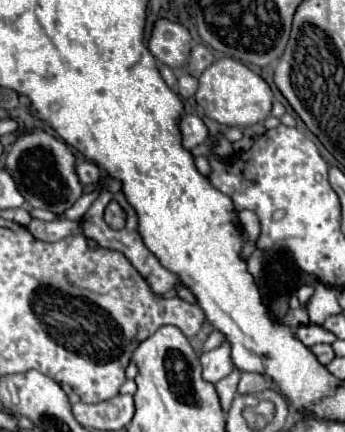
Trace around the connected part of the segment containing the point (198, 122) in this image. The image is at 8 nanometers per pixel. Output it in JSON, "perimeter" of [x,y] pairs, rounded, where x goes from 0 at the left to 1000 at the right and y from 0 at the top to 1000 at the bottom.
{"perimeter":[[[525,266],[519,275],[519,303],[525,303],[525,331],[536,345],[559,345],[600,322],[600,294],[583,271],[571,266]]]}

